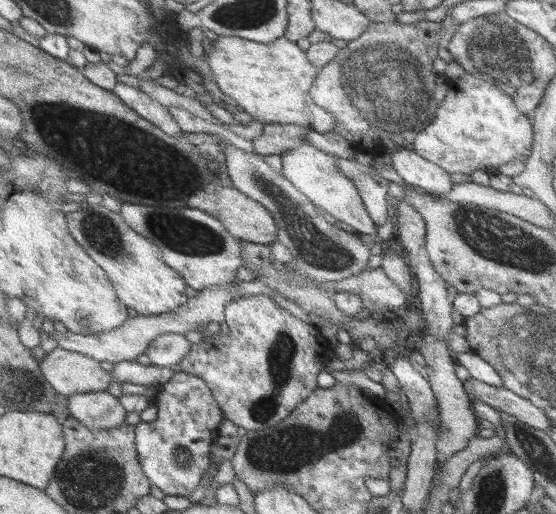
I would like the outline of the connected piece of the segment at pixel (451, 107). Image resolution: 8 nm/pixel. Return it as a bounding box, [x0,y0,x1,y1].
[410,72,534,174]

